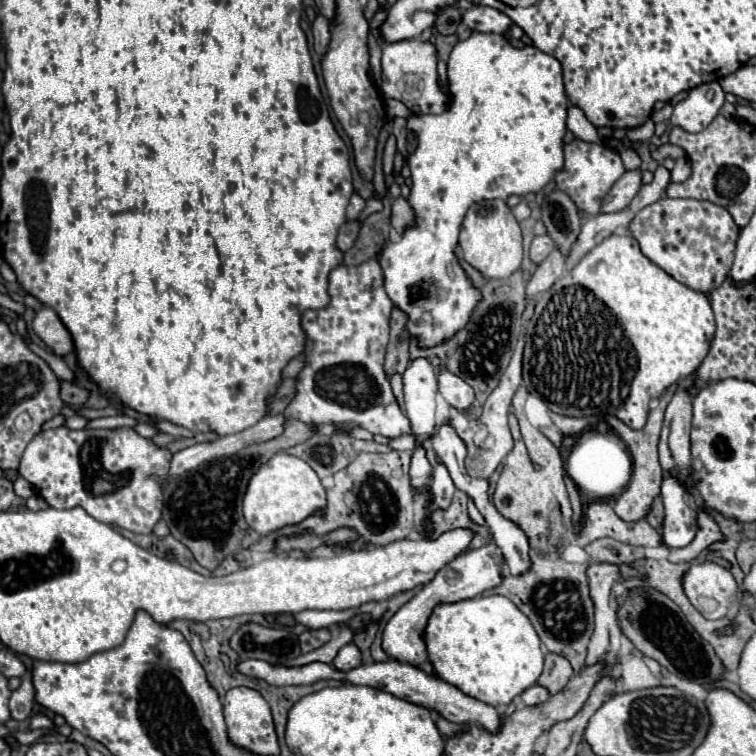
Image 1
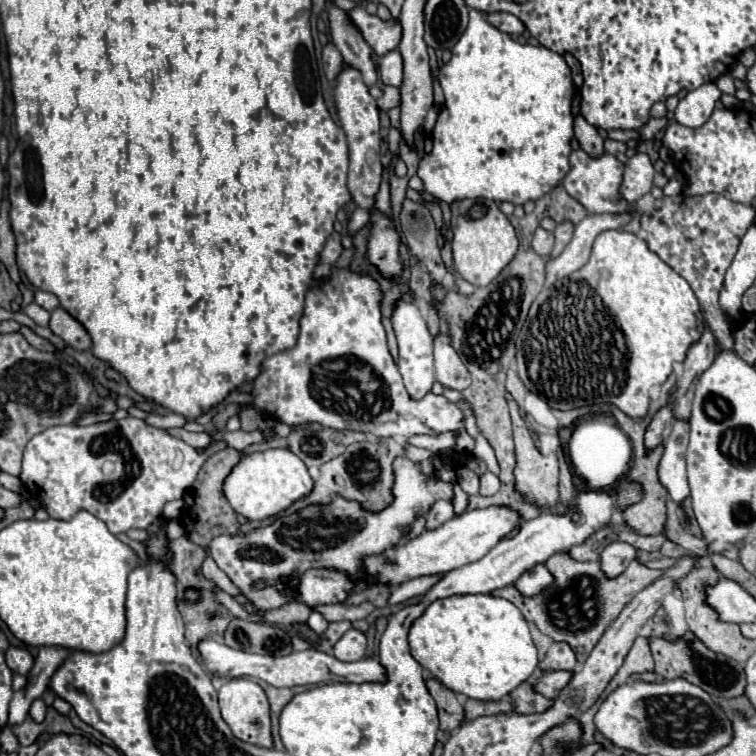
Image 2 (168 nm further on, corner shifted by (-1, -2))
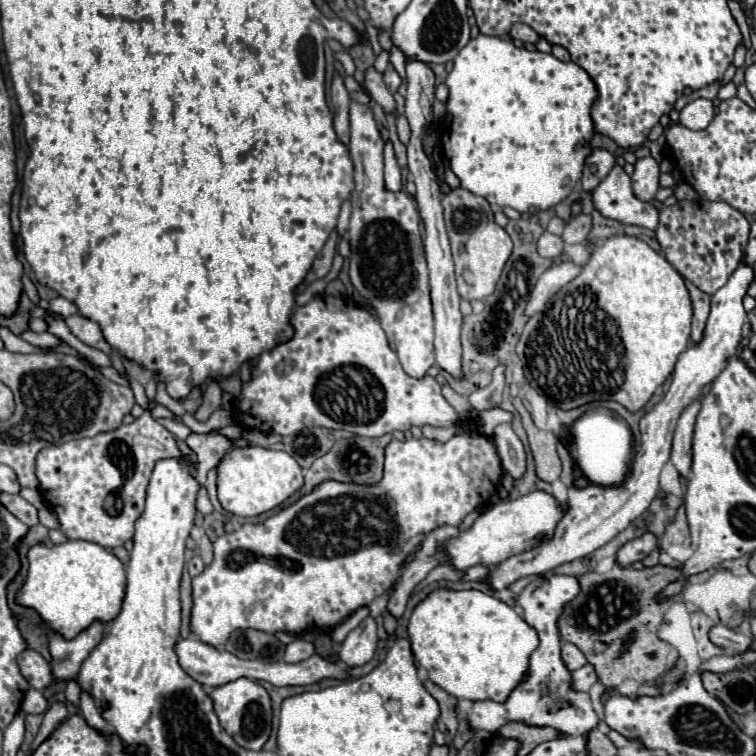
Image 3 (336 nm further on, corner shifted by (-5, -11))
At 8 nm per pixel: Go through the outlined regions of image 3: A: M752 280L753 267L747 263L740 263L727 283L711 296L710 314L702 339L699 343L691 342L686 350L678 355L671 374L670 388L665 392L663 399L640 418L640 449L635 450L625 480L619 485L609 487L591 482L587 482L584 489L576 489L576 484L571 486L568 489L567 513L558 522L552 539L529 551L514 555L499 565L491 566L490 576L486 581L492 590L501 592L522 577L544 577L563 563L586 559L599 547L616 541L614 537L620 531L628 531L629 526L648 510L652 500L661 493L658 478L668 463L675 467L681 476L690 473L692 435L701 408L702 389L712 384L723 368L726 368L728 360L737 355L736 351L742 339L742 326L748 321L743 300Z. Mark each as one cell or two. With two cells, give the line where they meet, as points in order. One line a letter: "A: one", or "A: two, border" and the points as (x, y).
A: two, border (699, 399), (696, 398), (691, 402), (677, 418), (671, 442), (670, 462)

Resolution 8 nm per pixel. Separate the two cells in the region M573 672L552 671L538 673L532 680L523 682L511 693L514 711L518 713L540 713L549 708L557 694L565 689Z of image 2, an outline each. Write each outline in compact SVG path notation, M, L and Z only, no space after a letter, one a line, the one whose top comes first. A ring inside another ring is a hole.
M552 671L538 673L530 680L531 687L535 692L544 696L544 698L553 701L557 694L565 689L566 684L572 678L573 672L568 671Z
M530 681L517 686L511 696L514 699L514 711L518 713L540 713L552 704L552 701L533 690Z

